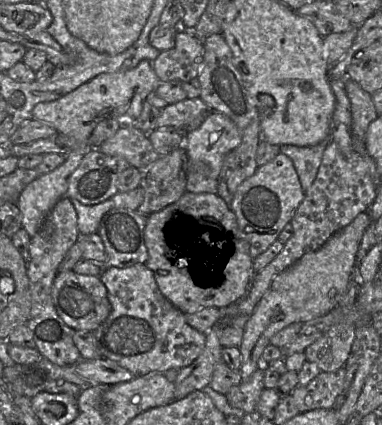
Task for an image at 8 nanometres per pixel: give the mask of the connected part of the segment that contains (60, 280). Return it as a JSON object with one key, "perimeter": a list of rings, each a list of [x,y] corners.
{"perimeter":[[[74,270],[59,271],[54,279],[51,295],[57,313],[74,330],[93,332],[111,312],[107,289],[100,276],[81,275]]]}

